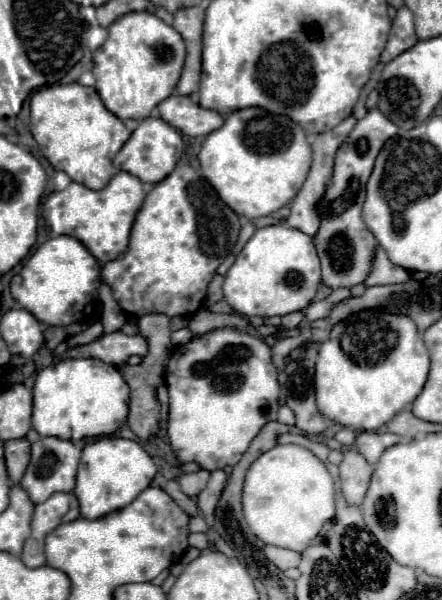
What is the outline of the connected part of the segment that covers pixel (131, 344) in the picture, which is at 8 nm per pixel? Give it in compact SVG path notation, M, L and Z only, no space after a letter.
M122 331L104 335L88 345L68 349L64 357L96 357L110 365L122 365L132 355L144 357L148 353L148 339L144 339L142 333L124 335Z

